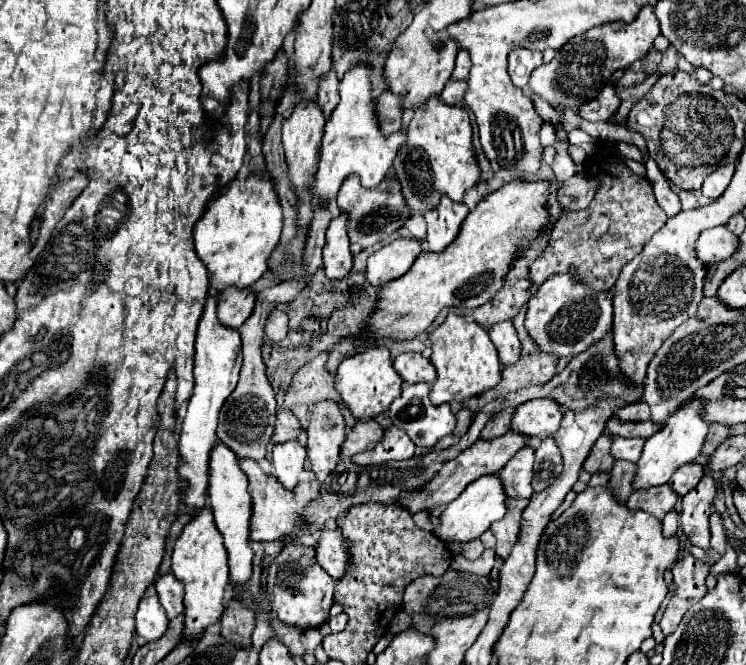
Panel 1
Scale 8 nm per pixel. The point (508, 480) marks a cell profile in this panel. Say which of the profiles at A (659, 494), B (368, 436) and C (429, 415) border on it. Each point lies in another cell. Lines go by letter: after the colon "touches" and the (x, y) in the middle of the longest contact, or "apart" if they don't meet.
A: apart
B: apart
C: apart

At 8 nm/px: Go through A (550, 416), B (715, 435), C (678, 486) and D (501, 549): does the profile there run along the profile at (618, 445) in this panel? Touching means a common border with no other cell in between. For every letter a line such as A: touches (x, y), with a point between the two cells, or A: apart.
A: apart
B: apart
C: apart
D: apart

